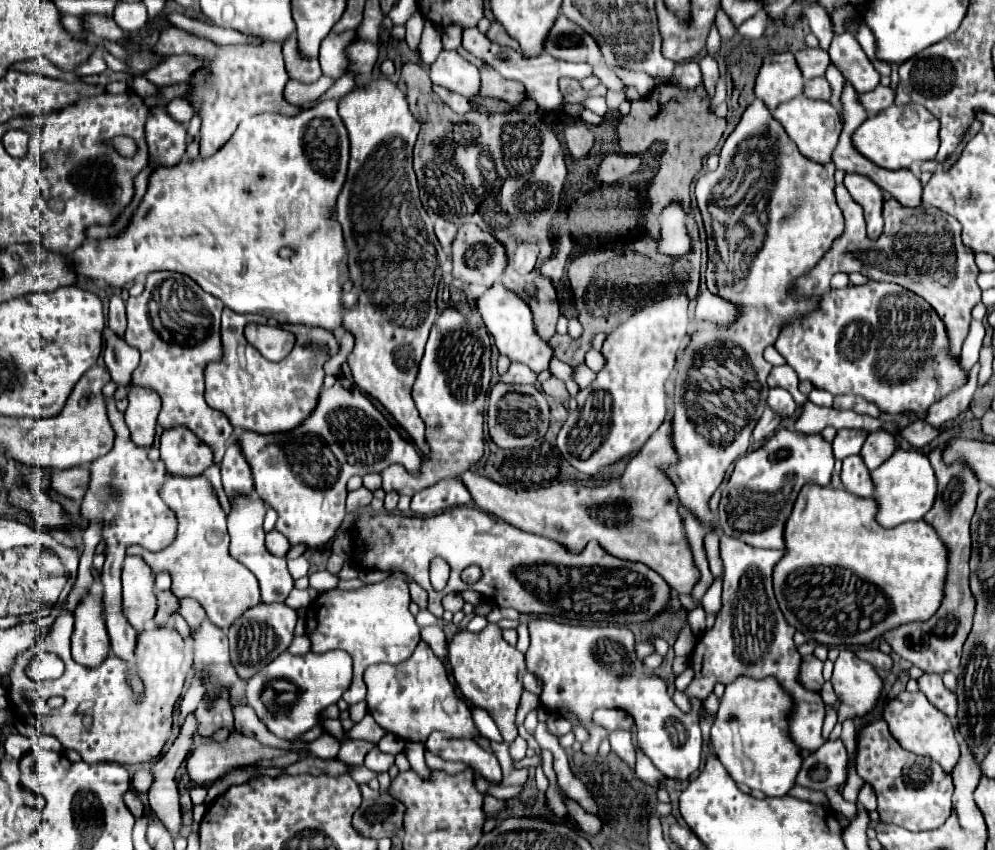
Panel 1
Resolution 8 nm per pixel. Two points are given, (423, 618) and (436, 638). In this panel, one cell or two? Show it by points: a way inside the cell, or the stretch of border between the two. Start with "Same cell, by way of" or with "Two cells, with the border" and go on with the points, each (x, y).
Two cells, with the border (420, 629), (422, 629), (423, 627), (430, 627), (432, 626), (432, 624), (438, 624), (439, 626), (445, 627)

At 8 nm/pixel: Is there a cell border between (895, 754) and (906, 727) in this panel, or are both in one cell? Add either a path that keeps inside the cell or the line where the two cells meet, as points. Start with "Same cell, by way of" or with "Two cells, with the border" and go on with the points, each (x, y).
Two cells, with the border (883, 715), (891, 735), (899, 742), (901, 747), (917, 755), (931, 756), (931, 759), (938, 761), (941, 767), (951, 774)

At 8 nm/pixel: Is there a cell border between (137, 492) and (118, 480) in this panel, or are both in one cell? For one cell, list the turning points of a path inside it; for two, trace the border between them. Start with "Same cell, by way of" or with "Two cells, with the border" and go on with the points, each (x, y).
Same cell, by way of (128, 484)

